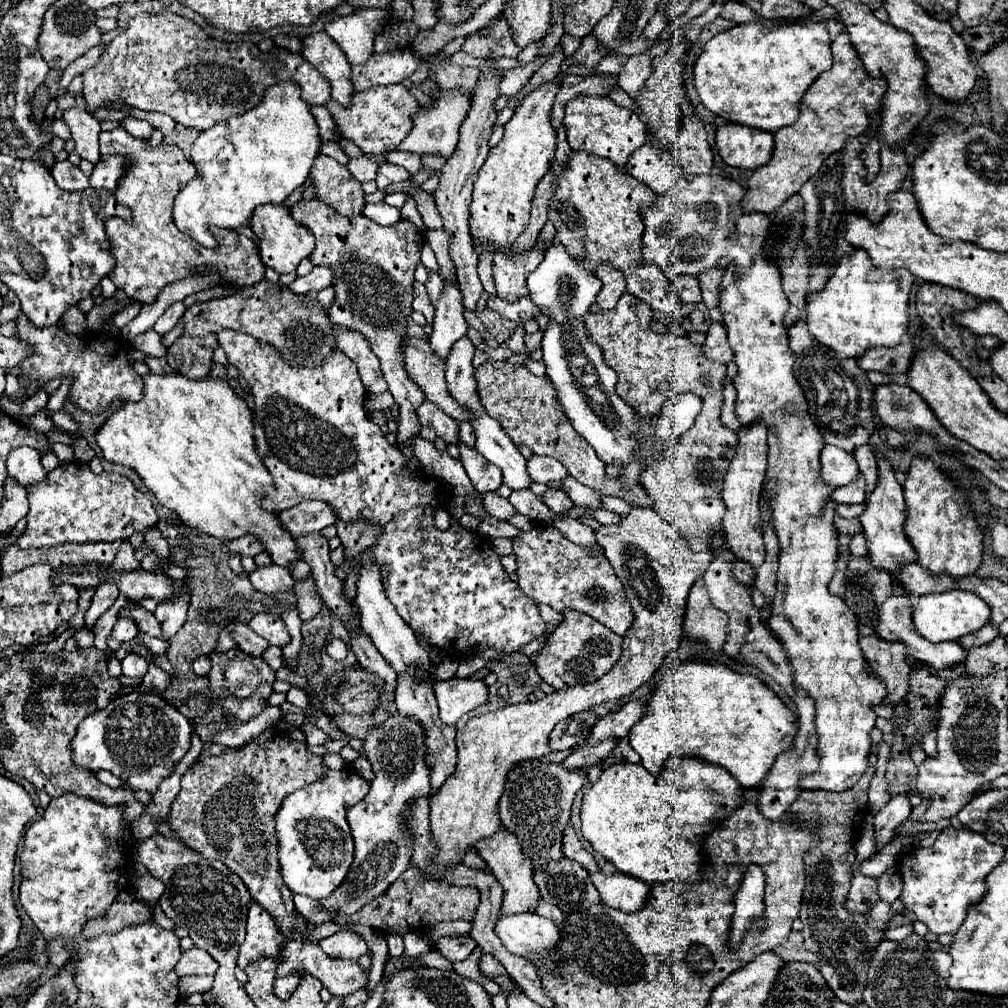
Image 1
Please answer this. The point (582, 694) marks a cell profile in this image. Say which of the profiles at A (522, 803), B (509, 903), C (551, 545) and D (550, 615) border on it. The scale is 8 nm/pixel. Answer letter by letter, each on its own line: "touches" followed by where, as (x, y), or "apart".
A: touches (505, 784)
B: touches (486, 837)
C: touches (622, 586)
D: apart

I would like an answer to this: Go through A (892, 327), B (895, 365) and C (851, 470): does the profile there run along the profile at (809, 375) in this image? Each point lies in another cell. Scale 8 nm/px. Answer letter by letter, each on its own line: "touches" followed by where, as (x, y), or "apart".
A: touches (825, 344)
B: touches (859, 366)
C: touches (839, 447)

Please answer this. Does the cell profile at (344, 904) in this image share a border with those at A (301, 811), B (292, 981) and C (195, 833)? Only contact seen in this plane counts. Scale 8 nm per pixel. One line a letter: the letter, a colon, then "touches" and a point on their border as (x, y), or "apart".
A: touches (353, 854)
B: apart
C: touches (293, 902)

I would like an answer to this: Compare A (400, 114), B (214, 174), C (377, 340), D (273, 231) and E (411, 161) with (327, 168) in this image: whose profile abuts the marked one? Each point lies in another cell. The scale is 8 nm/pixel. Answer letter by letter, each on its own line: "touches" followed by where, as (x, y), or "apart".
A: apart
B: touches (313, 163)
C: touches (336, 209)
D: apart
E: apart

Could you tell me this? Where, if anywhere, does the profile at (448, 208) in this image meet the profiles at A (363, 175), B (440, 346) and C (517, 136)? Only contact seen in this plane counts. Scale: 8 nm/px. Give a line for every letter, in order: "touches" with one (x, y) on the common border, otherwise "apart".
A: apart
B: touches (461, 295)
C: touches (470, 203)

